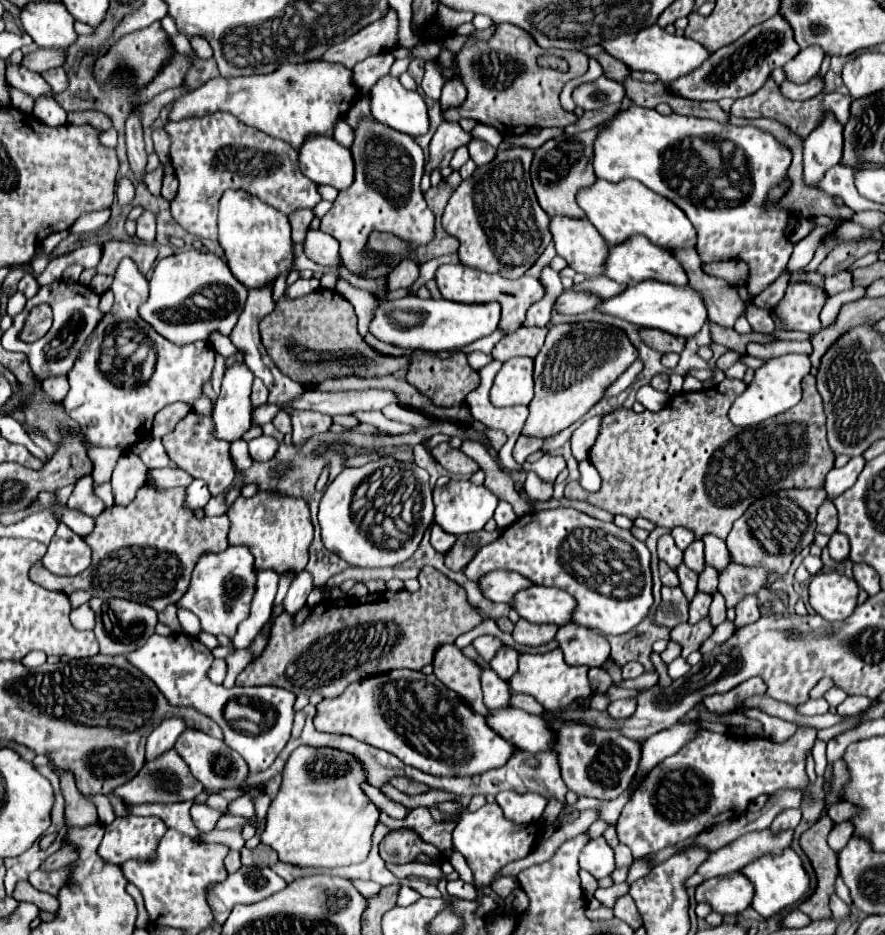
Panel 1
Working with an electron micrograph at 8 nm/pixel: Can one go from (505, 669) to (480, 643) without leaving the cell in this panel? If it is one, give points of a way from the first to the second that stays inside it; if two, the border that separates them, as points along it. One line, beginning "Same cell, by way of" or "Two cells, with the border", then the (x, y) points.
Two cells, with the border (489, 663), (493, 659), (495, 659), (499, 651), (503, 650), (505, 646)

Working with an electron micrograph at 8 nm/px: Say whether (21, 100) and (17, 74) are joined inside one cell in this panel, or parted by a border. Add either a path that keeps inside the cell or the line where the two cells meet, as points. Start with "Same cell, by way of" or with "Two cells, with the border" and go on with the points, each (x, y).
Two cells, with the border (10, 86), (13, 86), (14, 88), (26, 92), (26, 94), (29, 94), (30, 96), (32, 96), (32, 98), (35, 98), (36, 100)

